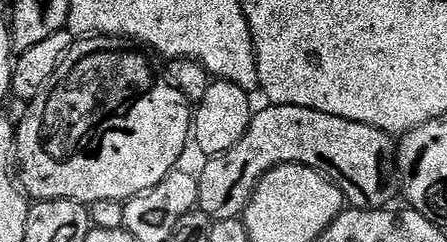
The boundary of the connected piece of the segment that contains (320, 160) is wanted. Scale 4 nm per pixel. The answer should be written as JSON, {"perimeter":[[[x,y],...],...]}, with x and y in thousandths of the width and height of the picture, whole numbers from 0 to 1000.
{"perimeter":[[[591,434],[564,479],[555,545],[501,640],[463,661],[456,711],[445,711],[447,777],[443,781],[443,855],[459,872],[479,913],[488,905],[532,905],[553,876],[555,835],[573,798],[573,769],[597,707],[622,682],[664,674],[685,682],[698,707],[716,707],[743,760],[770,802],[772,826],[790,860],[810,872],[848,872],[866,860],[868,839],[899,773],[890,719],[890,591],[864,541],[850,541],[828,517],[810,517],[801,500],[774,500],[765,483],[747,483],[738,467],[711,467],[702,450],[676,450],[658,434],[611,442]]]}

